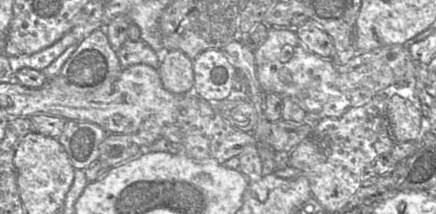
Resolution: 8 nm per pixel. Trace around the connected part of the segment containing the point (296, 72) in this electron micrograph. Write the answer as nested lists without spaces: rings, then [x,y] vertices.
[[[268,27],[265,42],[254,51],[256,71],[260,87],[264,93],[275,92],[281,96],[290,96],[300,101],[300,106],[308,114],[309,121],[323,118],[338,118],[351,106],[363,106],[376,95],[388,99],[397,94],[411,101],[420,110],[420,101],[416,87],[392,84],[380,92],[365,88],[338,87],[339,69],[332,59],[319,57],[307,51],[296,33],[285,28]]]

